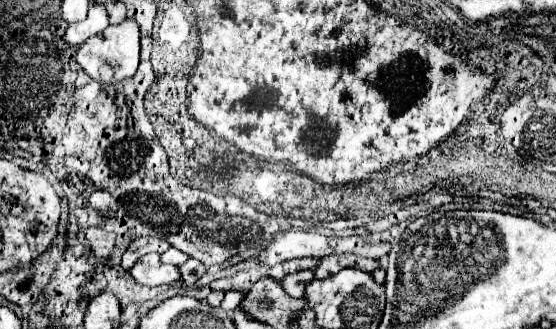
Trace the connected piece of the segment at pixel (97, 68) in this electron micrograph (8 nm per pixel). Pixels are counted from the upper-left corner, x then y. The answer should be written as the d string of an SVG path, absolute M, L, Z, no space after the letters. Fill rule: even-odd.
M124 19L118 25L108 25L98 35L86 39L76 51L76 63L100 83L118 83L136 73L140 63L140 31L134 19Z

